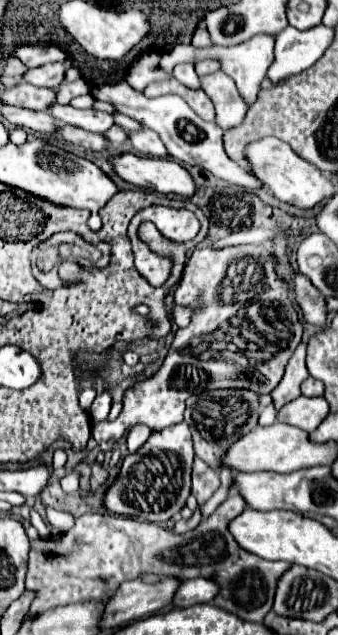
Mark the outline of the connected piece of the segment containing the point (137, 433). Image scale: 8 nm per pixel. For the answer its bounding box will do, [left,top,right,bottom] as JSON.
[127,426,151,452]

